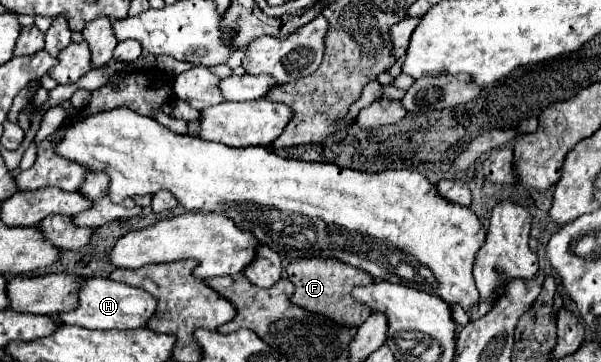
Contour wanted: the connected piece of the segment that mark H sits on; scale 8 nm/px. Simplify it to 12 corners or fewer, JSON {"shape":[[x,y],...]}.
{"shape":[[82,277],[78,307],[58,315],[86,329],[138,329],[156,309],[144,289]]}

